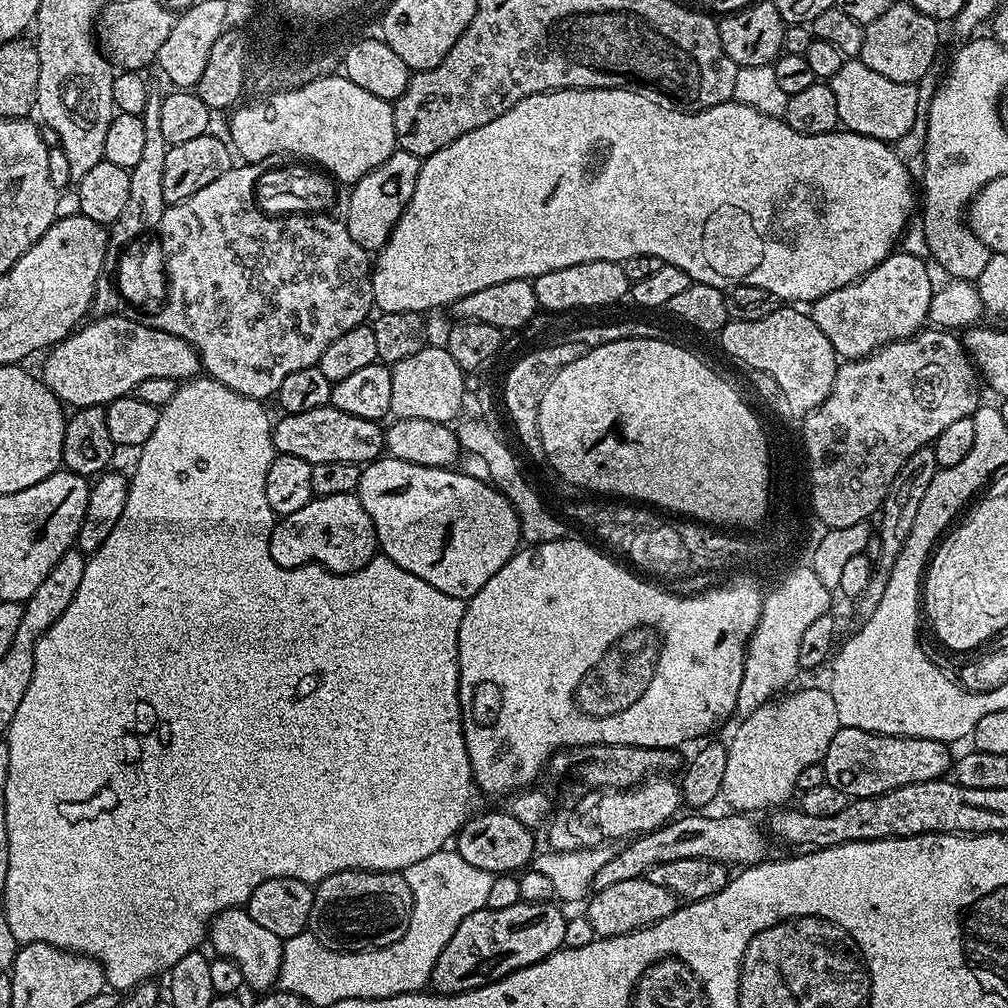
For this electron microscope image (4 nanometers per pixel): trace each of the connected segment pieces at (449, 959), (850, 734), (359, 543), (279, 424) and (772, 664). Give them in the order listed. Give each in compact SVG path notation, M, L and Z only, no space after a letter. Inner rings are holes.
M559 903L525 904L506 906L506 910L483 908L470 918L462 918L462 926L454 930L454 938L446 942L446 950L438 954L430 981L433 993L453 996L470 990L478 990L487 984L514 974L534 962L542 962L550 954L564 947L569 917Z
M842 728L830 742L823 758L824 778L827 784L842 790L849 798L877 796L910 782L939 780L953 767L954 752L942 740L910 738L909 736L883 736L857 728Z
M355 492L350 494L330 494L316 496L302 510L294 510L294 514L281 516L273 523L270 534L270 558L283 568L300 568L303 564L323 564L329 572L337 572L344 576L347 572L362 570L377 555L376 531L374 522L370 522L370 514L362 506Z
M331 406L306 410L306 414L284 414L281 417L272 426L272 444L279 455L302 458L310 465L350 462L363 466L381 459L384 452L384 428L377 421L354 418L354 414L346 414Z
M793 567L783 579L769 596L767 593L763 597L758 626L748 638L748 651L744 654L742 682L738 685L735 711L735 715L740 718L749 716L758 710L758 706L779 697L789 687L787 684L795 678L796 672L801 671L798 650L807 628L818 618L829 615L831 609L828 607L832 604L833 589L824 586L811 567Z

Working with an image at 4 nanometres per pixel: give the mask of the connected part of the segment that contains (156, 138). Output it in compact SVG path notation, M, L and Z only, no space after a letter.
M156 94L149 95L144 111L144 125L146 126L146 138L144 148L140 155L138 166L130 169L129 199L118 218L108 228L107 254L103 264L103 273L96 283L96 294L92 300L91 313L95 317L115 315L122 306L122 301L115 288L113 275L116 271L116 260L119 259L119 250L133 241L140 233L153 231L160 225L162 214L165 213L167 204L162 197L162 173L166 171L166 154L170 147L169 142L162 136L161 125L161 97Z

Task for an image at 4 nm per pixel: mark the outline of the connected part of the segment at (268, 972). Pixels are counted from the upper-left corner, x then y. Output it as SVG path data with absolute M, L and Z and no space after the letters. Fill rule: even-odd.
M247 907L227 908L219 912L210 925L210 944L211 940L213 953L238 962L245 985L249 989L252 987L256 994L267 994L277 987L282 970L284 941L278 938L278 934L254 922Z

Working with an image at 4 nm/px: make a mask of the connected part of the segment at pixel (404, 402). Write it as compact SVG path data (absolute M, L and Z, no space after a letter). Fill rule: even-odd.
M429 346L418 350L418 354L410 354L410 358L402 358L402 362L391 365L391 370L390 406L395 419L422 418L426 422L448 424L461 415L460 407L464 404L466 393L466 373L458 366L458 362L454 362L454 358L450 358L447 347Z

